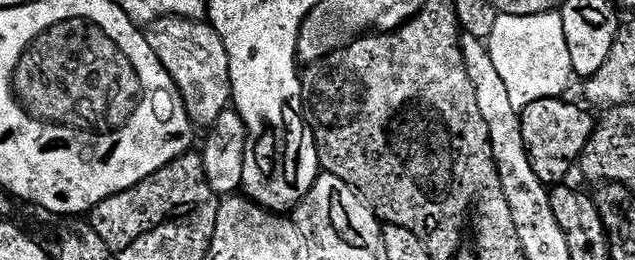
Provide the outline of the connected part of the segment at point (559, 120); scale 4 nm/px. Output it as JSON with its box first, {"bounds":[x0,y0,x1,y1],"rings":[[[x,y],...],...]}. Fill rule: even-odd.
{"bounds":[521,98,596,188],"rings":[[[558,98],[537,100],[537,104],[529,104],[521,111],[521,136],[525,136],[525,152],[529,152],[529,164],[533,164],[533,172],[537,172],[537,180],[541,180],[548,188],[554,188],[568,181],[567,173],[576,169],[583,157],[583,149],[589,144],[591,133],[596,123],[567,122],[567,114],[559,110]]]}

